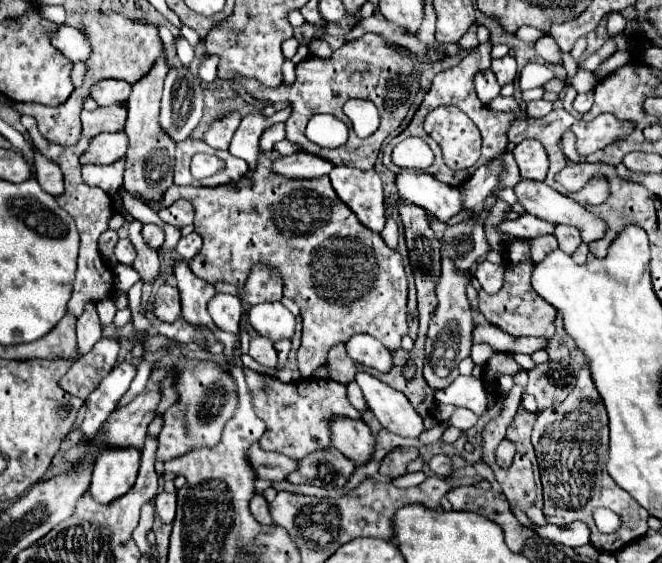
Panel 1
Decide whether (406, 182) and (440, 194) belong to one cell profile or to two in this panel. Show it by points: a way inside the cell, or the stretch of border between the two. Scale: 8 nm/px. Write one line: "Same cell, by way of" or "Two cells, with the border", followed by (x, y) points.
Same cell, by way of (423, 192)

